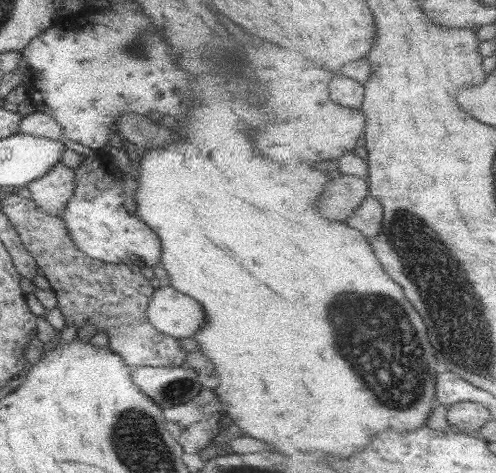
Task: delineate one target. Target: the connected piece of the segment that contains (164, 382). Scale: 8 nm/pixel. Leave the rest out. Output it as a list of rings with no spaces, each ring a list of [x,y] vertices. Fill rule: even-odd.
[[[182,366],[132,368],[131,381],[161,410],[193,400],[202,389],[196,371]]]

